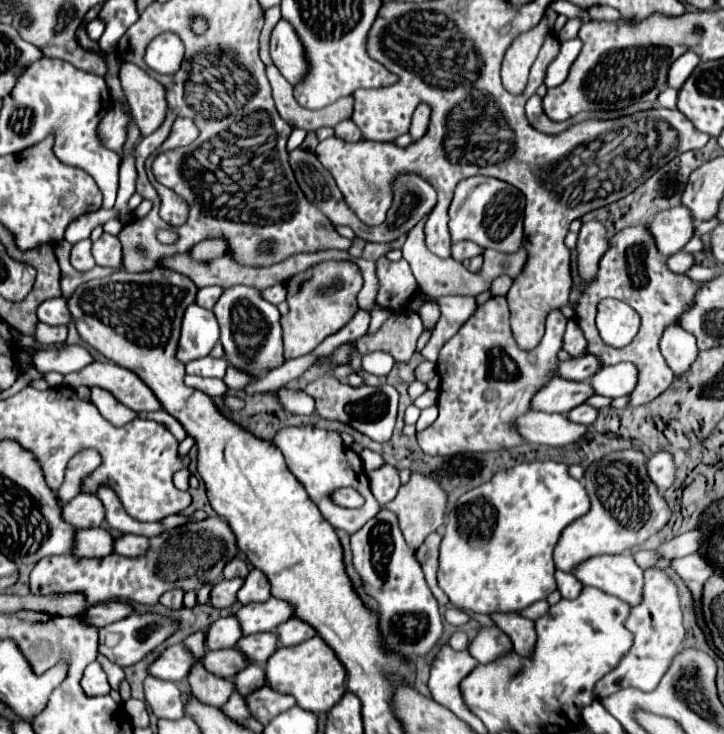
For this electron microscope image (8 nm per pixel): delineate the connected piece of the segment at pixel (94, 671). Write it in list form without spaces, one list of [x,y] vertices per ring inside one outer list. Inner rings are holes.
[[[94,661],[94,663],[90,663],[86,667],[84,677],[82,677],[82,689],[88,695],[108,695],[110,693],[106,673],[104,673],[104,669],[102,669],[102,665],[98,661]]]

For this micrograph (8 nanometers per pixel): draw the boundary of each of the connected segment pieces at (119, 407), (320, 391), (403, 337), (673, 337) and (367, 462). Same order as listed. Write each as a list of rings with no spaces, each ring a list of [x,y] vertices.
[[[92,387],[92,403],[98,407],[98,411],[112,423],[112,425],[126,425],[130,419],[136,419],[138,413],[132,409],[126,409],[120,401],[116,401],[106,389]]]
[[[322,375],[306,385],[306,393],[310,393],[316,399],[316,413],[320,417],[330,419],[330,421],[350,423],[356,431],[360,431],[380,443],[392,439],[392,431],[394,431],[394,423],[396,423],[394,421],[394,405],[398,401],[398,393],[392,385],[352,387],[352,385],[346,385],[338,379],[334,379],[332,375]]]
[[[408,311],[404,315],[390,315],[374,335],[364,335],[356,341],[362,355],[370,351],[386,351],[396,361],[408,361],[416,351],[416,339],[424,331],[420,315]]]
[[[680,325],[666,327],[660,341],[660,351],[676,377],[682,377],[684,373],[688,373],[690,365],[696,361],[700,353],[696,347],[696,337],[684,331]]]
[[[362,451],[360,453],[360,459],[364,461],[364,469],[366,471],[370,471],[370,469],[374,469],[374,467],[380,467],[380,465],[384,465],[384,461],[382,461],[382,457],[378,457],[378,453],[374,453],[374,451]]]

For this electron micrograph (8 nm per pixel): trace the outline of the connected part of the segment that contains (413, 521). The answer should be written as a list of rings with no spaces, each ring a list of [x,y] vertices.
[[[412,473],[410,481],[406,485],[400,487],[398,495],[386,505],[386,509],[394,511],[400,519],[400,529],[404,533],[404,539],[408,543],[410,549],[418,549],[422,545],[422,541],[426,539],[426,535],[430,535],[432,531],[436,531],[442,523],[444,523],[444,509],[446,509],[446,493],[440,489],[440,485],[430,479],[424,477],[420,473]]]

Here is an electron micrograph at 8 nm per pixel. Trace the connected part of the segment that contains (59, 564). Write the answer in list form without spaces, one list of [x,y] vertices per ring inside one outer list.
[[[208,517],[204,521],[188,523],[182,529],[172,529],[160,537],[152,537],[150,551],[138,559],[122,555],[108,555],[102,559],[78,559],[74,555],[46,557],[32,569],[30,587],[32,593],[84,591],[88,603],[120,599],[156,605],[160,595],[168,589],[182,587],[184,591],[198,591],[204,583],[216,583],[224,565],[236,555],[236,551],[236,537],[228,523],[222,517]]]

